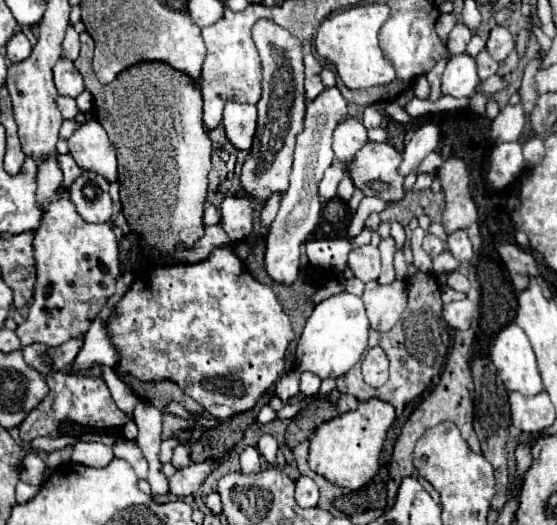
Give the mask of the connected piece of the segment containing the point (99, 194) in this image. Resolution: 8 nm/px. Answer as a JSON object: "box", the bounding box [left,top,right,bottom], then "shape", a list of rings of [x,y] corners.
{"box":[69,172,111,222],"shape":[[[81,172],[69,188],[71,202],[85,222],[107,222],[111,218],[109,182],[97,172]]]}

